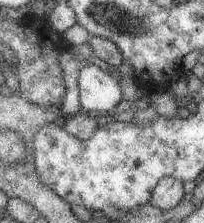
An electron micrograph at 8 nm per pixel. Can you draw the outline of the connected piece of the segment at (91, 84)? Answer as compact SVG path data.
M91 63L80 70L78 89L81 110L87 114L111 113L122 99L118 78Z

